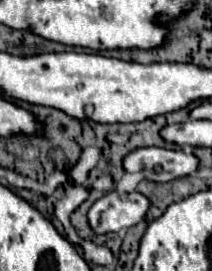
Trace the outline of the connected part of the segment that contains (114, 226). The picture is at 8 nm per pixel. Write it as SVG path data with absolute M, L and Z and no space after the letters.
M109 191L101 199L97 199L89 209L89 225L97 235L117 233L121 229L137 225L145 217L149 205L149 199L137 191Z

